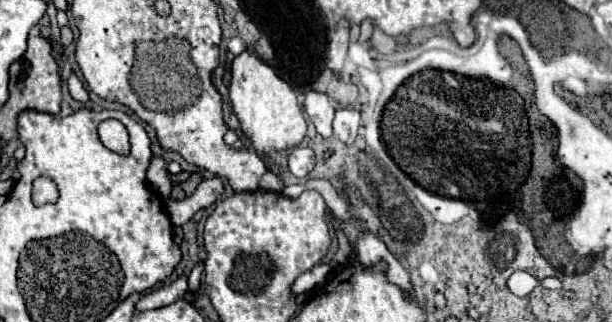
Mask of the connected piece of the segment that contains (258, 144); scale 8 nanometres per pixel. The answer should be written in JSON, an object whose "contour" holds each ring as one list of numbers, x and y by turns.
{"contour":[[250,48,240,52,232,60,230,72,232,72,230,82,232,110,238,116,242,130,250,138,256,152,266,154,270,150,284,150,298,146,306,136,306,120,302,106,298,104,296,90]]}

